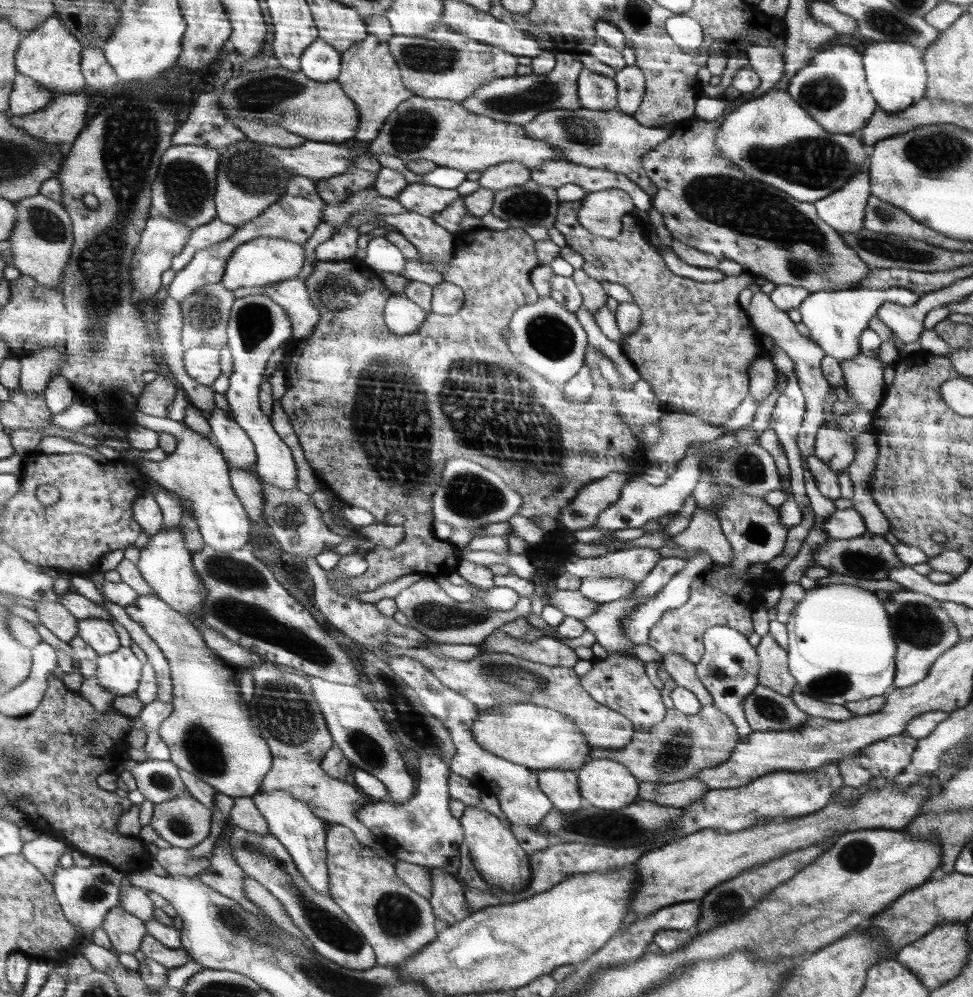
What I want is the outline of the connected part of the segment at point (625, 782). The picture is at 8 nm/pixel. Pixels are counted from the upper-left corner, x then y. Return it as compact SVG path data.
M590 760L577 778L582 798L597 809L625 809L640 799L640 780L620 762Z

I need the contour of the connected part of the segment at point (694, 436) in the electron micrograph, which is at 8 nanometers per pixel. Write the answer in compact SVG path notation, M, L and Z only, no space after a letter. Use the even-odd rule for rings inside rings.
M680 411L665 412L658 420L662 436L656 444L644 446L645 462L660 466L668 475L674 474L677 464L693 442L712 442L726 434L718 425L712 426Z

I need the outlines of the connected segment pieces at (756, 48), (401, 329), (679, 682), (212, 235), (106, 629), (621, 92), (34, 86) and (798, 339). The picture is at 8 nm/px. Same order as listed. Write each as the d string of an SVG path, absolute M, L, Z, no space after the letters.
M754 45L743 54L749 59L749 65L761 77L761 86L752 92L753 98L760 97L760 94L775 88L784 78L785 58L777 48L766 45Z
M395 295L385 304L385 325L397 335L416 332L427 316L427 310L420 308L418 304L404 295Z
M676 654L663 656L663 661L661 662L661 668L671 674L677 686L685 687L686 690L692 691L697 696L698 702L702 703L702 706L712 705L714 696L708 694L706 688L702 686L702 682L698 680L694 666L692 662L688 662L682 656L676 656Z
M220 219L192 232L186 250L174 258L174 270L184 270L201 251L228 241L238 232L239 226L226 224Z
M90 618L90 620L80 619L80 637L102 656L112 652L118 652L122 648L120 634L116 632L112 622Z
M626 65L614 75L617 81L617 106L616 108L632 115L638 110L645 96L645 76L634 65Z
M19 72L17 84L14 85L13 96L11 96L11 112L21 117L40 112L43 108L53 104L55 95L41 82Z
M754 292L750 307L748 308L750 318L753 319L753 325L761 330L765 336L769 336L774 344L778 345L793 360L795 375L799 382L803 395L805 396L806 410L804 411L804 420L797 433L795 443L803 458L813 455L815 449L815 440L818 431L825 424L823 404L825 396L831 391L832 385L824 378L821 371L821 360L827 355L819 344L816 344L809 337L802 336L794 321L789 317L787 311L780 310L771 298L760 292Z

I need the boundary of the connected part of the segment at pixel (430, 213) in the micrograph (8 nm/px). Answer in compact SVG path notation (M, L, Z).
M412 182L402 190L396 200L406 208L421 216L432 219L436 213L446 209L450 203L458 198L460 192L424 183Z

